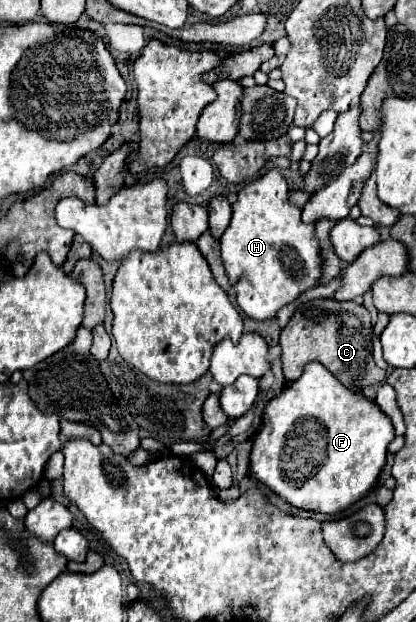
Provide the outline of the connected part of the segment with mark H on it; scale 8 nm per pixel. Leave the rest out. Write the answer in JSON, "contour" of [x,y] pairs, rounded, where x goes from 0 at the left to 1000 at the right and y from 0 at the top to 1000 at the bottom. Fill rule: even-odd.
{"contour":[[[654,270],[635,283],[591,296],[558,328],[558,354],[529,383],[529,405],[553,463],[567,466],[572,492],[611,514],[659,511],[673,495],[716,479],[731,466],[764,457],[769,447],[769,395],[755,383],[755,363],[736,363],[721,350],[726,338],[692,325],[692,299],[678,280]]]}

